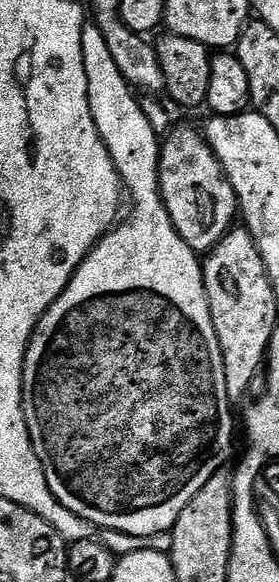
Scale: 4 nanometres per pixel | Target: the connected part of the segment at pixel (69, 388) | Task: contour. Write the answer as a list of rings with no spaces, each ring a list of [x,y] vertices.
[[[94,20],[83,23],[81,56],[85,64],[85,80],[89,80],[89,108],[93,112],[97,132],[129,195],[129,202],[131,198],[131,215],[127,219],[124,217],[99,239],[99,243],[92,248],[86,260],[71,277],[71,283],[65,288],[65,292],[61,292],[59,299],[47,309],[45,316],[37,324],[35,335],[31,337],[31,343],[27,346],[23,365],[23,411],[29,436],[33,440],[33,448],[45,468],[49,488],[60,504],[81,516],[86,522],[92,522],[96,528],[103,529],[104,526],[105,529],[116,530],[119,534],[151,538],[154,534],[166,535],[170,532],[175,527],[177,516],[181,516],[185,504],[189,504],[189,500],[193,500],[193,496],[197,496],[197,492],[201,492],[201,488],[205,488],[205,484],[209,484],[211,477],[226,463],[223,461],[231,450],[231,437],[235,434],[235,418],[231,415],[233,404],[225,388],[225,364],[221,356],[221,344],[213,328],[213,316],[203,283],[200,255],[191,250],[189,244],[185,244],[185,240],[181,240],[163,203],[163,194],[159,191],[161,139],[153,132],[149,116],[145,116],[140,95],[131,83],[125,80],[125,76],[121,76],[121,68],[117,68],[116,62],[113,61],[109,44],[105,44],[105,36]]]

